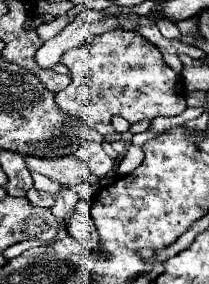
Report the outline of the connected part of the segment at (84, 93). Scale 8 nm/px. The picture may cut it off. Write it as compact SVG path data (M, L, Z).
M112 31L94 37L94 47L76 47L62 55L62 63L70 69L70 85L56 93L56 103L62 111L70 115L68 127L76 127L78 123L92 125L101 135L106 136L114 132L103 132L108 127L112 117L124 117L130 123L138 121L152 121L154 117L174 117L186 109L186 91L184 81L178 73L174 73L162 59L162 53L148 43L136 31Z

